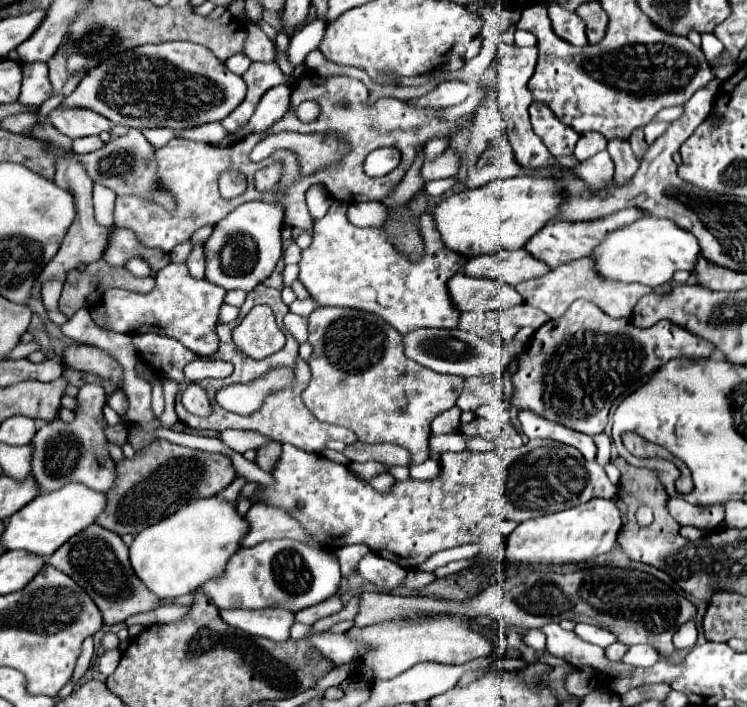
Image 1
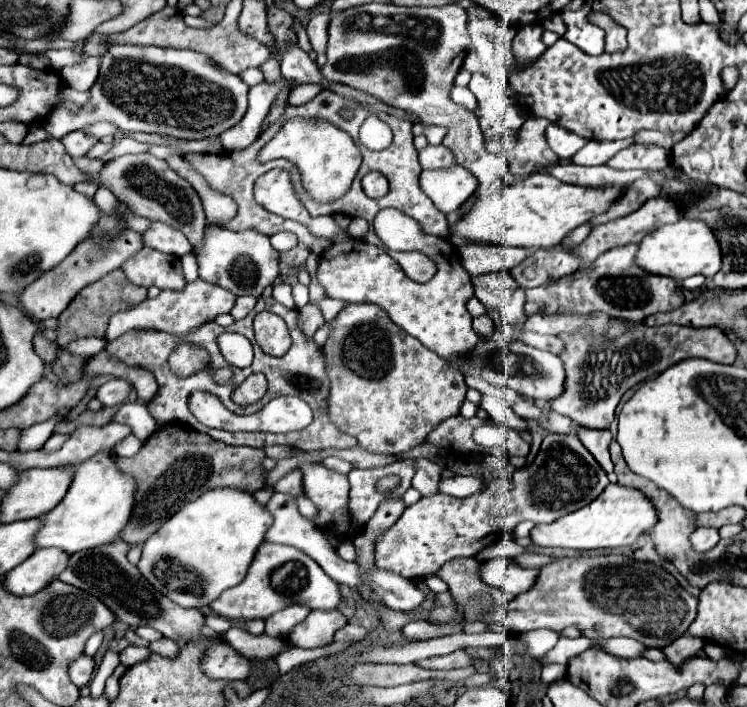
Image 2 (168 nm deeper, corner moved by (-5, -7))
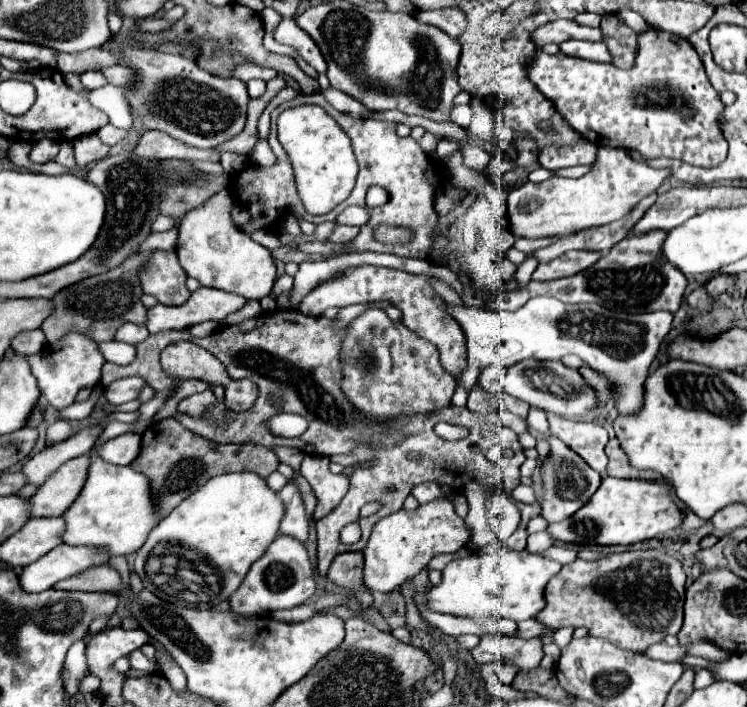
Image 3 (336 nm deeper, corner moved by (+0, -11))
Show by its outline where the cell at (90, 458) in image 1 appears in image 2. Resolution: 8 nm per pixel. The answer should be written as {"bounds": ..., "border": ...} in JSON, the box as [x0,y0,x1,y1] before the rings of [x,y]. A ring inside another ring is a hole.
{"bounds":[97,378,133,406],"border":[[[111,378],[109,382],[105,382],[99,390],[97,390],[97,398],[105,404],[105,406],[117,406],[123,404],[129,396],[129,392],[133,390],[129,380],[123,378]]]}

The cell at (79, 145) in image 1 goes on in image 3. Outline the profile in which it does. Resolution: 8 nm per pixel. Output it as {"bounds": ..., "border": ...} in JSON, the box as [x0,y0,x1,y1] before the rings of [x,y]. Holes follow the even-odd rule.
{"bounds":[134,130,218,160],"border":[[[160,130],[144,132],[142,138],[138,140],[136,148],[134,148],[134,154],[142,156],[146,160],[170,160],[170,158],[186,158],[186,160],[210,158],[210,160],[218,160],[218,156],[208,156],[210,152],[202,152],[198,148],[186,146],[186,144],[174,140],[172,136],[168,136],[166,132],[160,132]]]}

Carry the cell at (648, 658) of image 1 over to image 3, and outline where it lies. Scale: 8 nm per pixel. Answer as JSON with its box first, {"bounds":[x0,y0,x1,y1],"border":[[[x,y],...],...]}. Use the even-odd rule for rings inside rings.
{"bounds":[688,642,730,660],"border":[[[694,642],[690,644],[690,650],[688,650],[690,656],[702,656],[702,658],[712,658],[712,660],[726,660],[730,658],[730,654],[726,650],[720,650],[718,646],[710,644],[710,642]]]}

